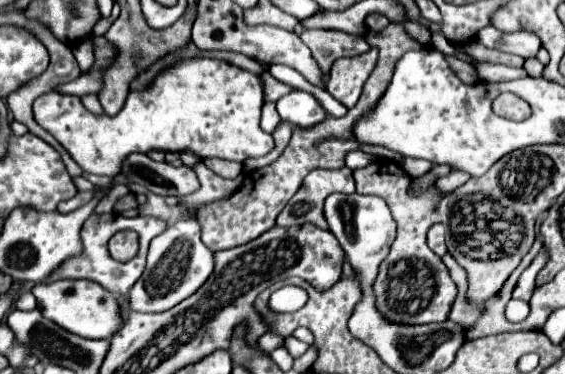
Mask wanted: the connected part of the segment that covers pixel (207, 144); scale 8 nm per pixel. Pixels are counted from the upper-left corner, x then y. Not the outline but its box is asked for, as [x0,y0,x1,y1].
[33,57,273,175]

